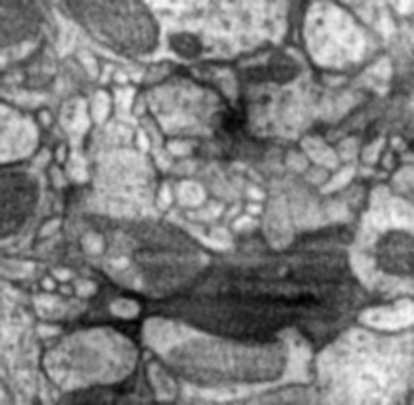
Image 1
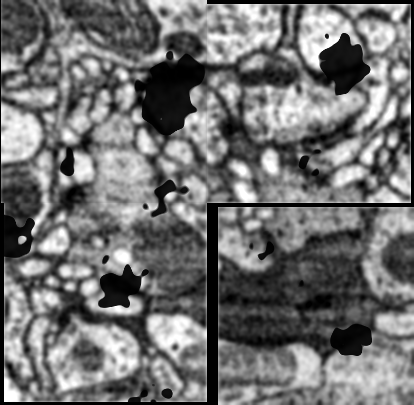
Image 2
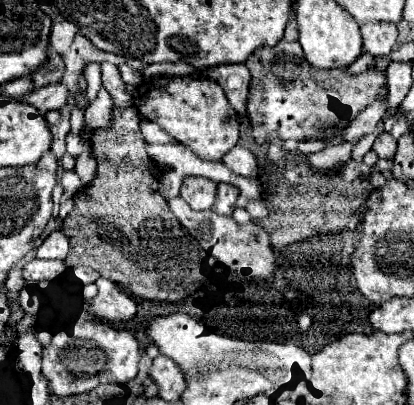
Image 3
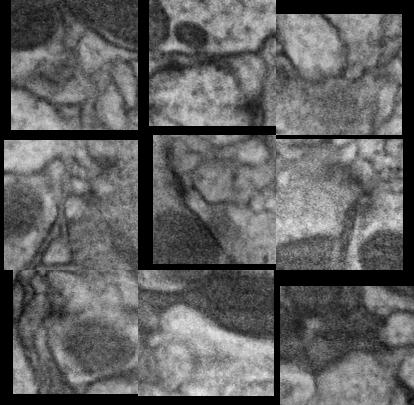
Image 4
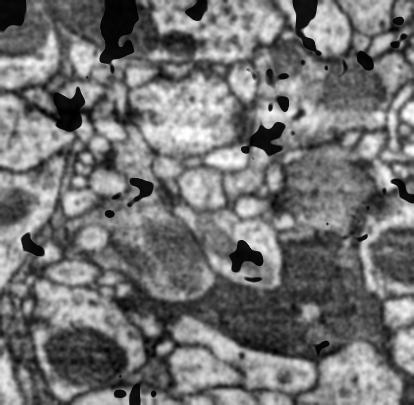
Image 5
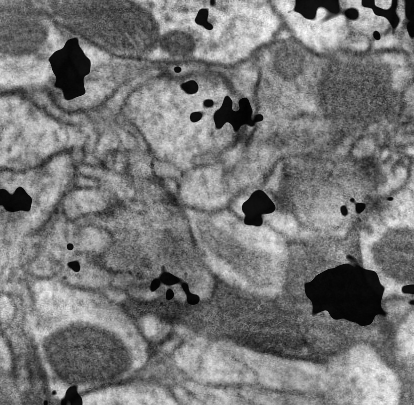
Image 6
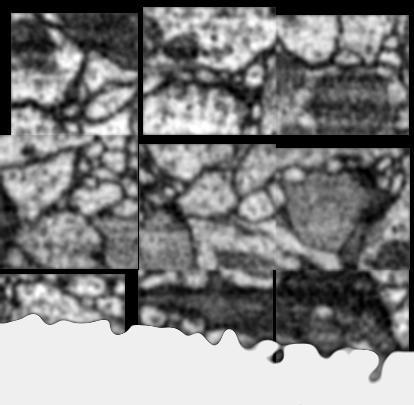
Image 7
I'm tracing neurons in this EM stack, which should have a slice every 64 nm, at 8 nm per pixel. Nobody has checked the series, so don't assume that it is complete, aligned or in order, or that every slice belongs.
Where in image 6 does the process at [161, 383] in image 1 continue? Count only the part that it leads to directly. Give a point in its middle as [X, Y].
[202, 362]

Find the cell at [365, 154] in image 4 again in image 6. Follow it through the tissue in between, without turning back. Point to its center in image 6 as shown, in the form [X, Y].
[363, 149]

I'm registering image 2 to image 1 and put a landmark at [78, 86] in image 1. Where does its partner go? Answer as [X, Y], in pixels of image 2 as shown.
[79, 86]

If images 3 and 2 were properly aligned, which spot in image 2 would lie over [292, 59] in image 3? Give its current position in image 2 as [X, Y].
[289, 63]

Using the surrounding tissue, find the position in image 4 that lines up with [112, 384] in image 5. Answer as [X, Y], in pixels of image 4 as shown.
[125, 372]

